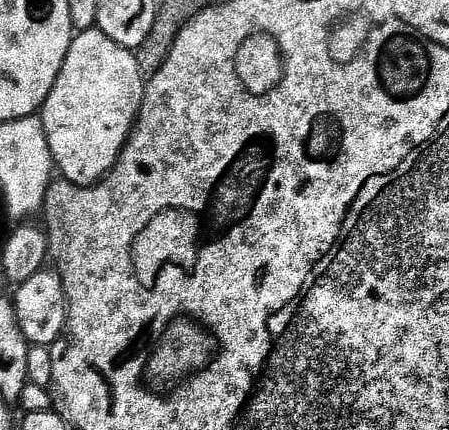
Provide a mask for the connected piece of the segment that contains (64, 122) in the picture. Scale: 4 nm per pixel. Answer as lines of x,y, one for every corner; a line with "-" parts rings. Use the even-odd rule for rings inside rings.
96,27
82,29
74,36
71,47
63,59
63,67
55,79
55,87
51,87
44,105
39,110
51,147
53,164
64,180
88,187
100,182
121,160
121,153
125,149
125,144
129,142
130,134
145,105
147,77
146,74
141,74
137,56
134,50
124,49

